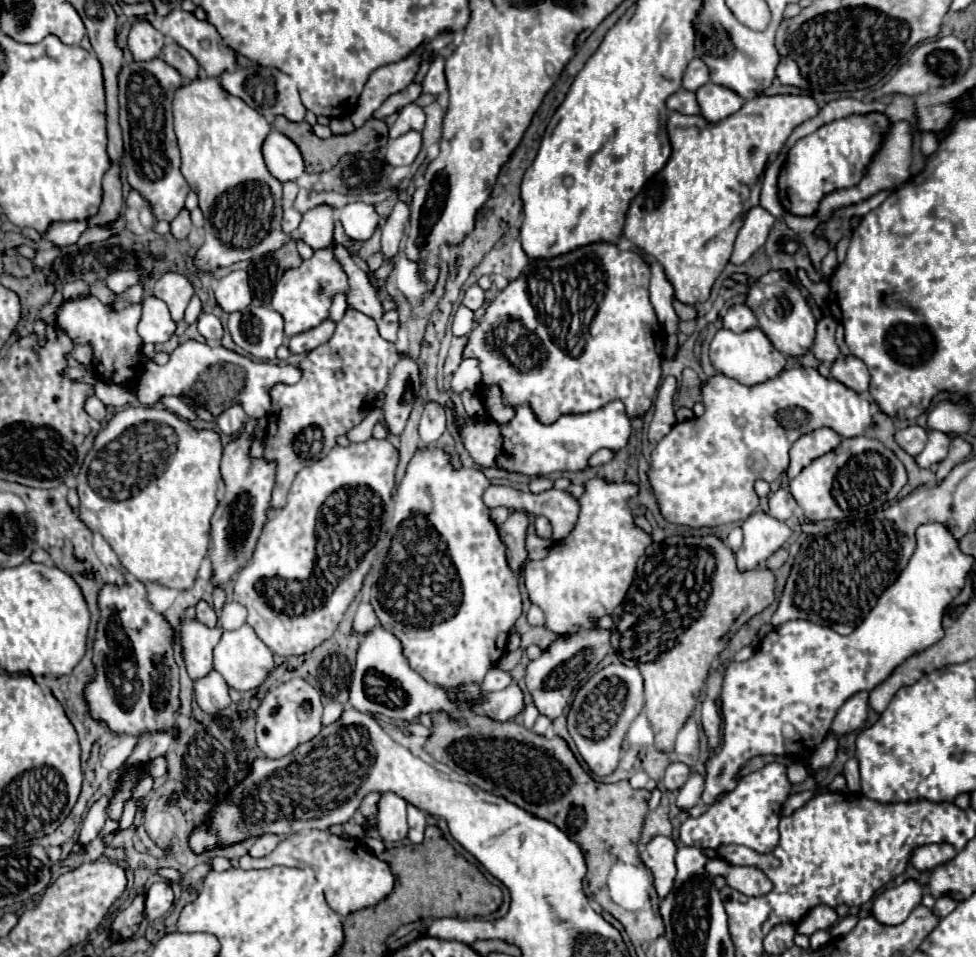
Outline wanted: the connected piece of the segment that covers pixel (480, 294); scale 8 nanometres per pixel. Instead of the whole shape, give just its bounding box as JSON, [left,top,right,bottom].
[462,285,484,311]

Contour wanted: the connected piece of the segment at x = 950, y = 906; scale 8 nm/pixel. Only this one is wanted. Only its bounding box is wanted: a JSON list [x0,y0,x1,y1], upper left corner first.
[932,897,956,919]

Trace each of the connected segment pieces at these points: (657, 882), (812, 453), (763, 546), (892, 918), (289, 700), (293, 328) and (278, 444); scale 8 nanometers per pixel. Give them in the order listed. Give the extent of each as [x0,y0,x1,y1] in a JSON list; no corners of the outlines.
[[640,837,676,899],[788,427,842,479],[736,511,790,569],[872,881,922,925],[256,677,322,759],[272,247,348,337],[264,309,400,509]]

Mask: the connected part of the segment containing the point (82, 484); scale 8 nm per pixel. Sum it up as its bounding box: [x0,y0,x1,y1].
[78,407,222,591]

